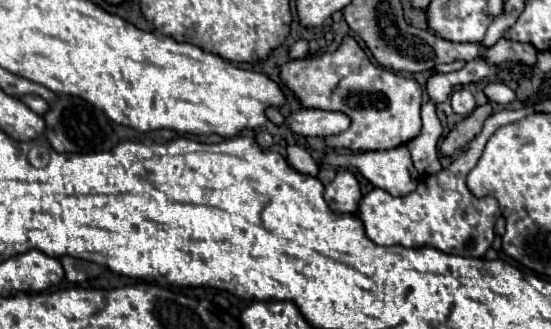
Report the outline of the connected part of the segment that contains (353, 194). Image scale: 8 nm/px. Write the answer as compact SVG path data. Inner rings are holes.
M339 171L337 177L325 187L325 199L333 211L353 213L361 201L357 177L351 171Z

